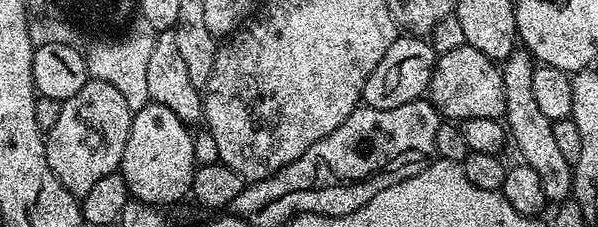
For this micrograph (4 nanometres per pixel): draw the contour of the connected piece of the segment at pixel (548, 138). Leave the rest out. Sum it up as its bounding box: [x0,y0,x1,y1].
[501,49,574,205]

